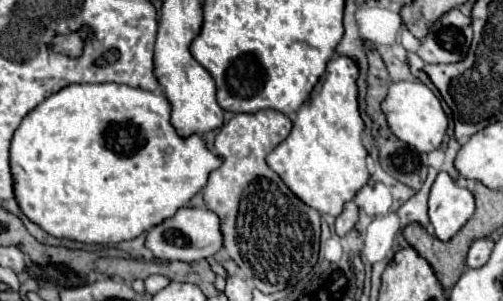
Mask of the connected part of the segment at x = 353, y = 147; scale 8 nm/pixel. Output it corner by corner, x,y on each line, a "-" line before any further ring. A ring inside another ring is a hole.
339,56
331,58
327,62
327,70
321,76
317,88
311,92
309,100
299,108
291,134
267,156
267,164
271,170
275,170
283,182
291,188
291,192
303,200
307,206
319,210
321,214
339,216
343,210
343,204
353,200
355,194
367,184
369,172
367,172
367,150
363,146
363,132
365,122
359,112
359,90
357,90
357,78
359,78
359,66
351,56

